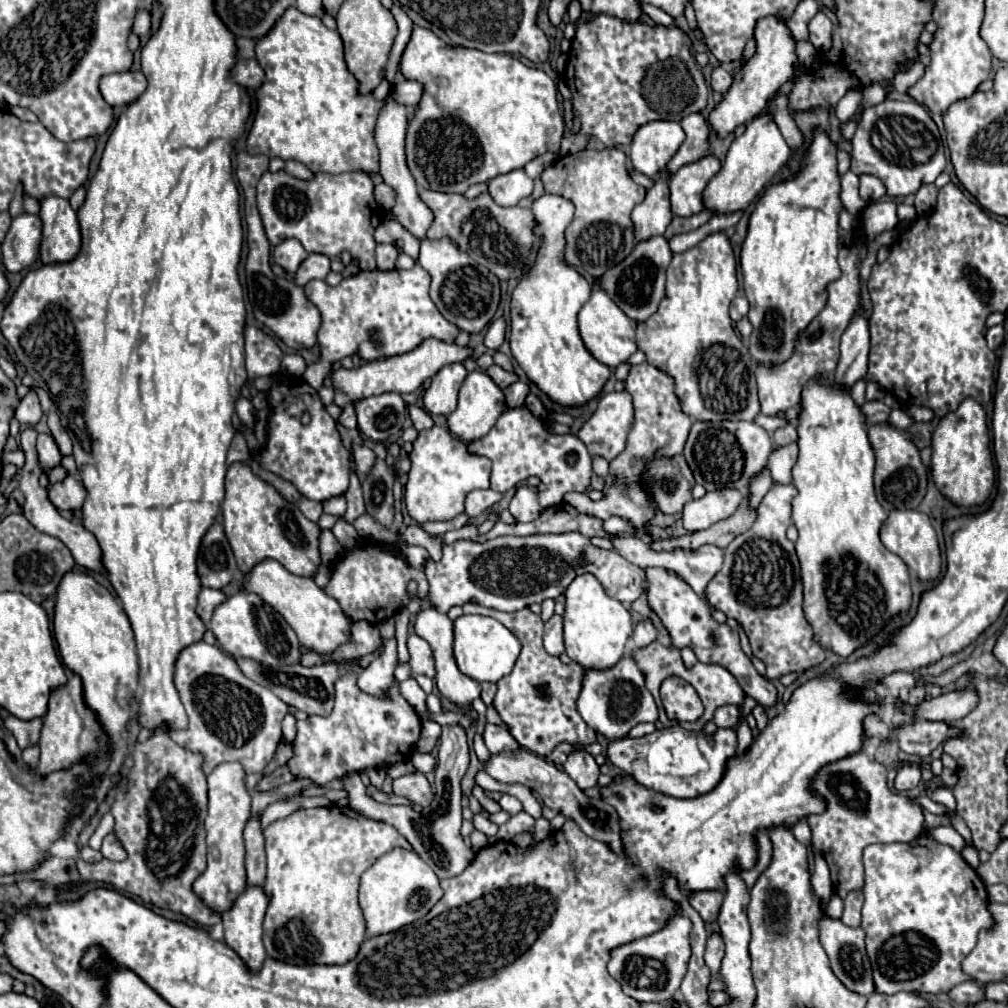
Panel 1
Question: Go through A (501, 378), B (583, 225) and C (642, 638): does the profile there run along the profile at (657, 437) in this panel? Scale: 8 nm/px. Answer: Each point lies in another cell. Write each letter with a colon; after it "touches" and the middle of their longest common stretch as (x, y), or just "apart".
A: apart
B: apart
C: apart

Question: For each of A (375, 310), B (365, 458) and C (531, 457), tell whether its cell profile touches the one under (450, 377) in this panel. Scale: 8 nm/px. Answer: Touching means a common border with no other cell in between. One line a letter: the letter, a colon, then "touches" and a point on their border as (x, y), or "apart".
A: apart
B: apart
C: apart

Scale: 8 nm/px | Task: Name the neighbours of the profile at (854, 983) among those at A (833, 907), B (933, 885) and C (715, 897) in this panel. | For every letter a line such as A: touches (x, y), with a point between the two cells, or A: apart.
A: touches (831, 917)
B: touches (868, 957)
C: apart

